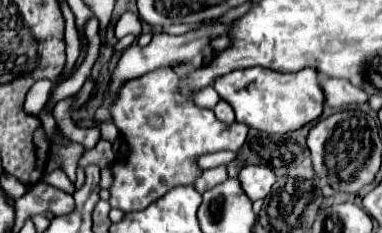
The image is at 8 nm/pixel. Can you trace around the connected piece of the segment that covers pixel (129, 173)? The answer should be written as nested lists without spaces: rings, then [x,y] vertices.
[[[157,68],[151,70],[151,74],[143,74],[139,78],[127,80],[113,104],[111,104],[111,120],[119,128],[125,144],[127,144],[127,154],[123,158],[117,158],[111,164],[113,172],[113,182],[111,182],[111,198],[109,204],[111,208],[119,208],[123,212],[135,212],[147,208],[151,202],[159,200],[165,196],[169,190],[175,186],[187,186],[195,184],[195,180],[201,176],[201,168],[197,164],[197,158],[209,152],[217,150],[239,150],[247,138],[247,126],[233,122],[231,126],[225,126],[223,122],[217,122],[215,114],[211,110],[199,108],[193,100],[177,100],[177,74],[173,74],[171,68]]]

